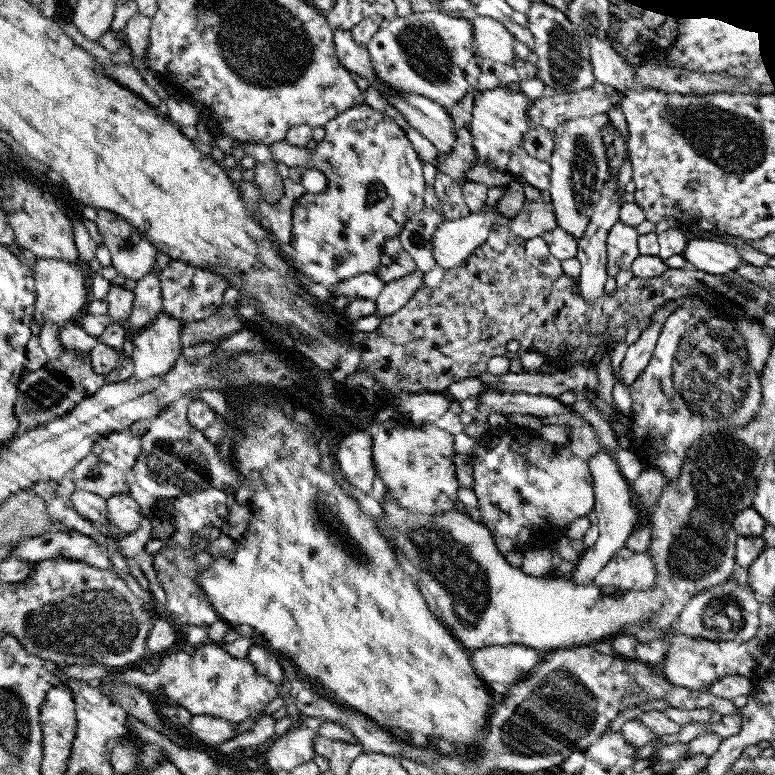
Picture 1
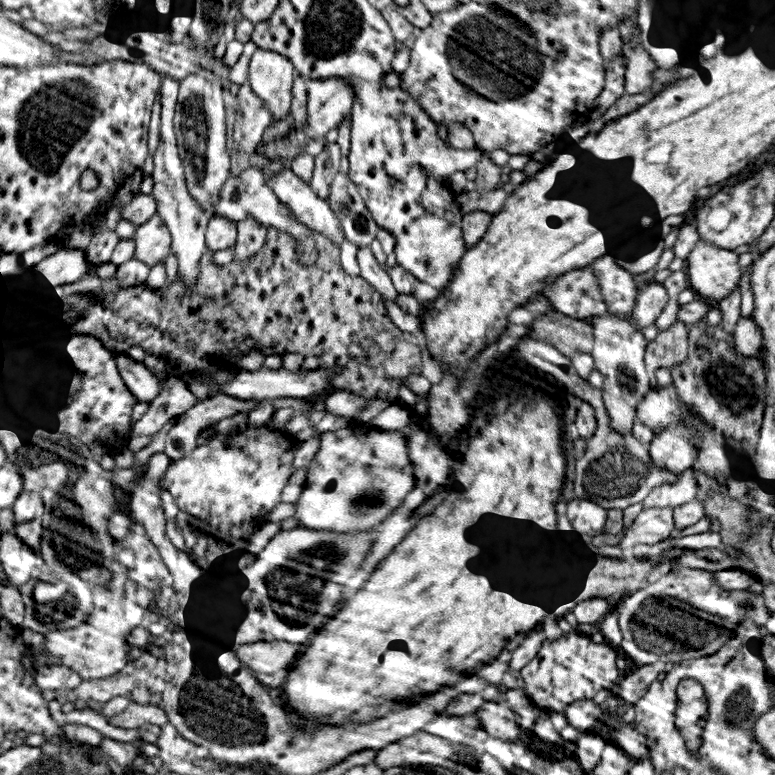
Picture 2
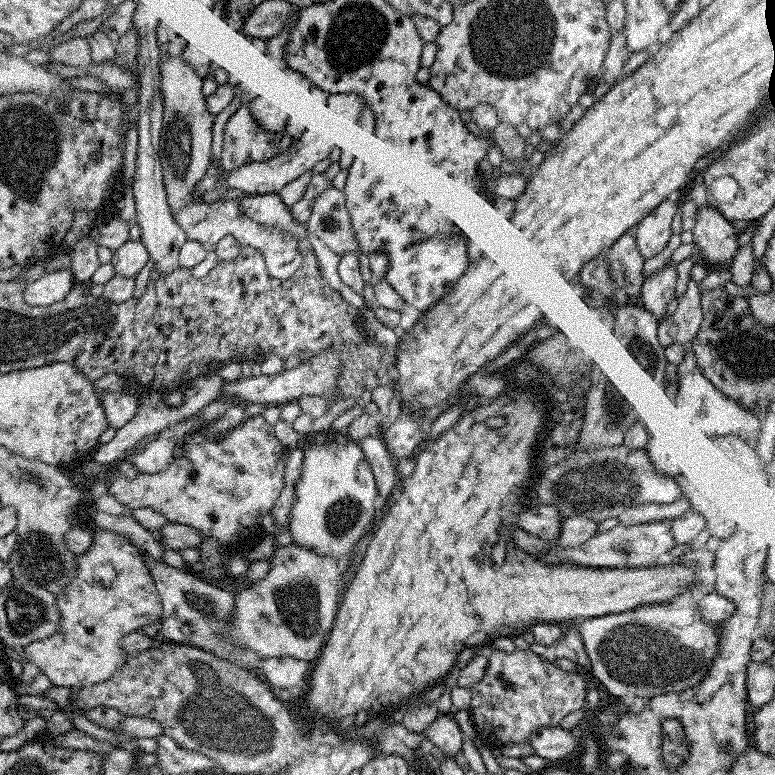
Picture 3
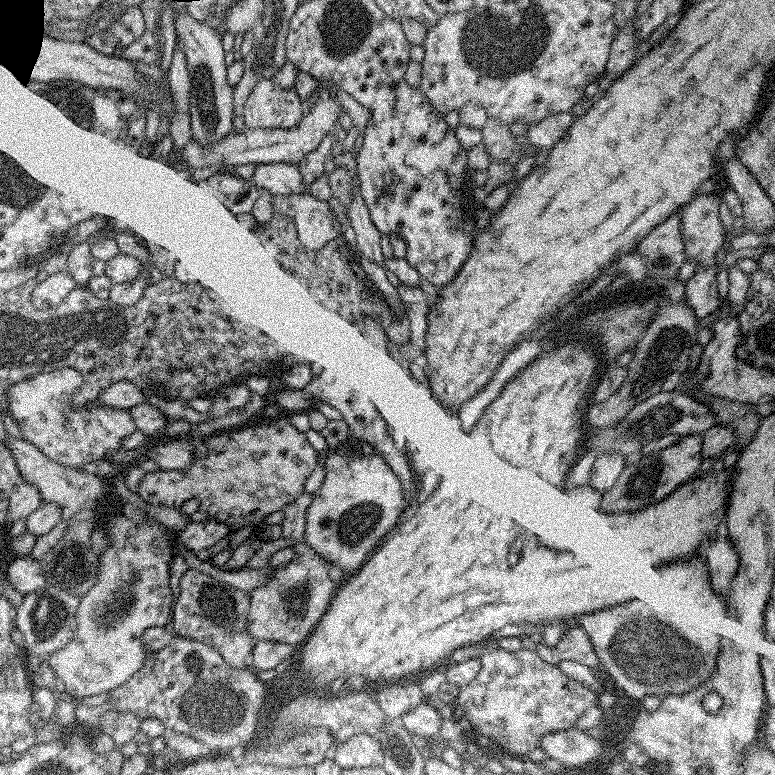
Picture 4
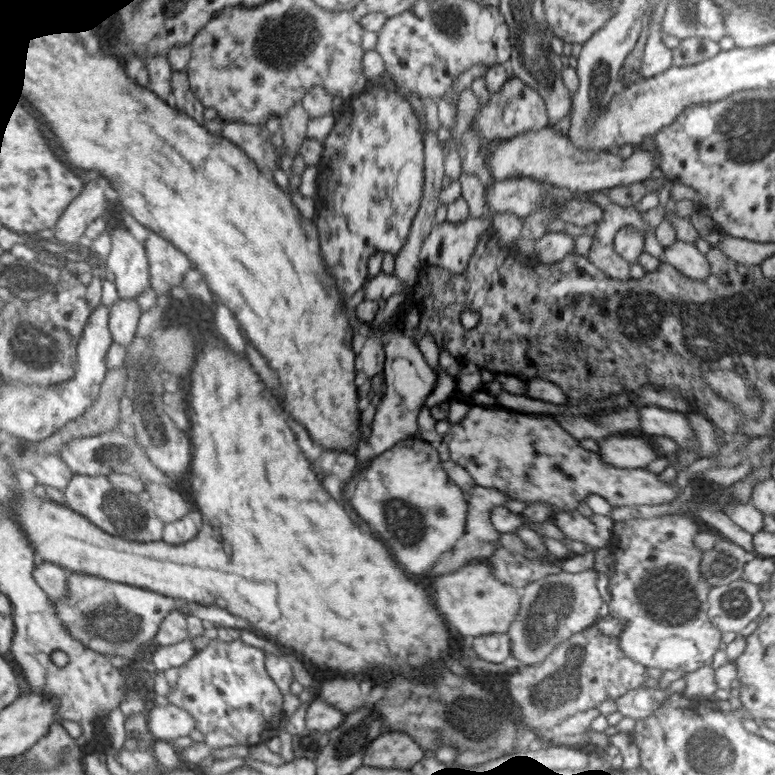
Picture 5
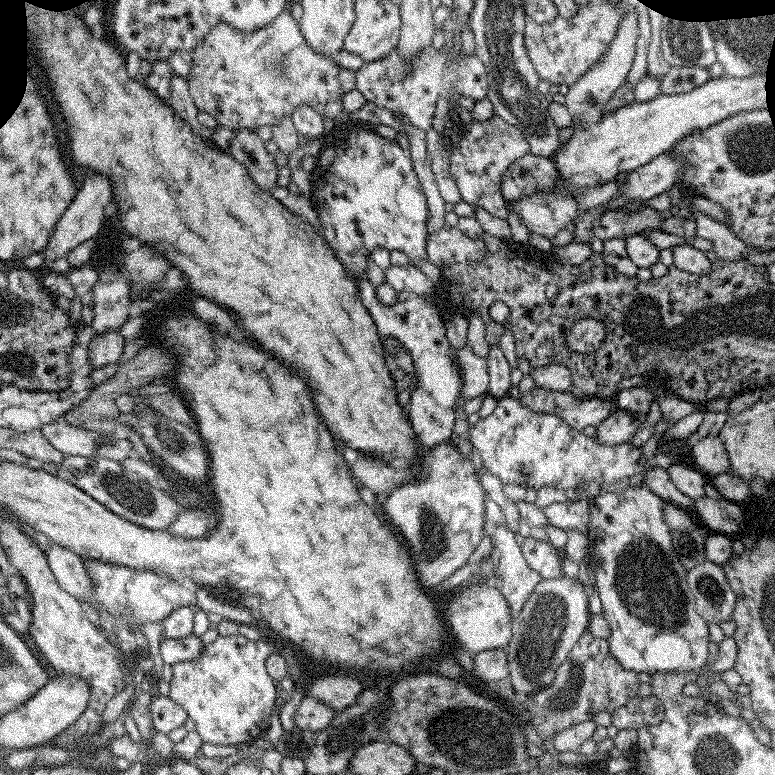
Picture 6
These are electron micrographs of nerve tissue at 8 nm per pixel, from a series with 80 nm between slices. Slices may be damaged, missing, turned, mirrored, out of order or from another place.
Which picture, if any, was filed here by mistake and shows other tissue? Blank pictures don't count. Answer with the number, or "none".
none

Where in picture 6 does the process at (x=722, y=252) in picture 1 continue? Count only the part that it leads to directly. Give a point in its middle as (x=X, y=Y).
(x=686, y=259)

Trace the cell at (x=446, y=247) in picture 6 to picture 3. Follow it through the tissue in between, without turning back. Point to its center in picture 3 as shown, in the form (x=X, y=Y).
(x=211, y=223)

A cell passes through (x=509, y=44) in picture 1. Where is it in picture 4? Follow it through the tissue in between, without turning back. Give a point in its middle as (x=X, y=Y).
(x=246, y=13)

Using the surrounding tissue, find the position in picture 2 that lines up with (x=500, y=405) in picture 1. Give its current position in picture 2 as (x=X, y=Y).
(x=276, y=408)

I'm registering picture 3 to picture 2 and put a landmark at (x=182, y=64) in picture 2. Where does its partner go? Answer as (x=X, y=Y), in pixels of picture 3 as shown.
(x=166, y=98)

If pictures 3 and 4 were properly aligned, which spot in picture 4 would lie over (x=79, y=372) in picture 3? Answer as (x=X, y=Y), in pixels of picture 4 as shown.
(x=94, y=375)

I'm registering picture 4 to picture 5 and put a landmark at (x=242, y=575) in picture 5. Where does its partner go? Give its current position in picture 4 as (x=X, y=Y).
(x=500, y=579)

